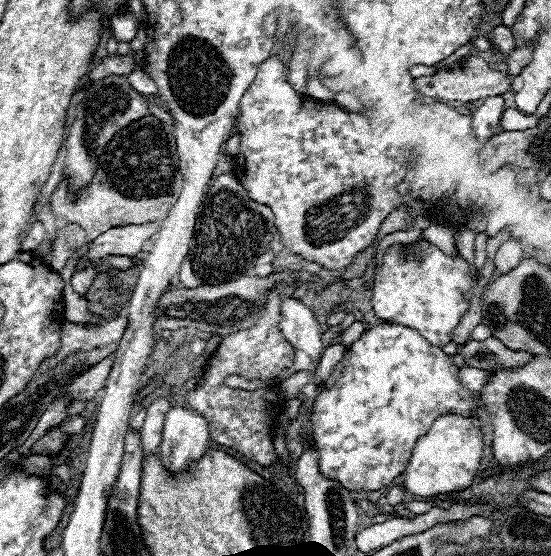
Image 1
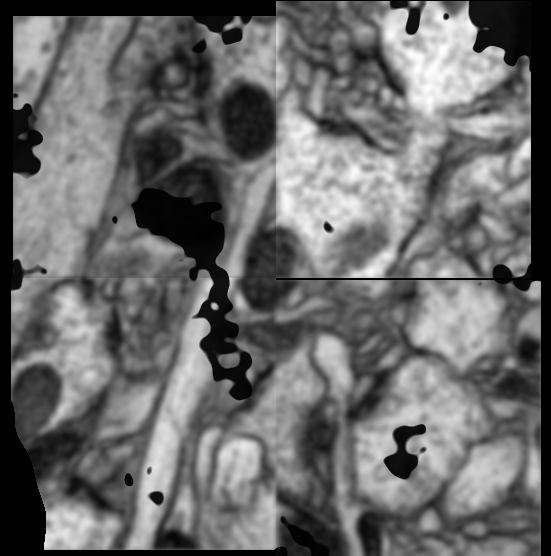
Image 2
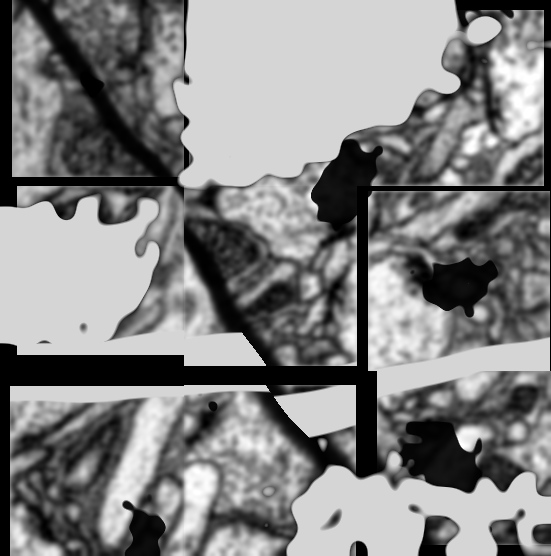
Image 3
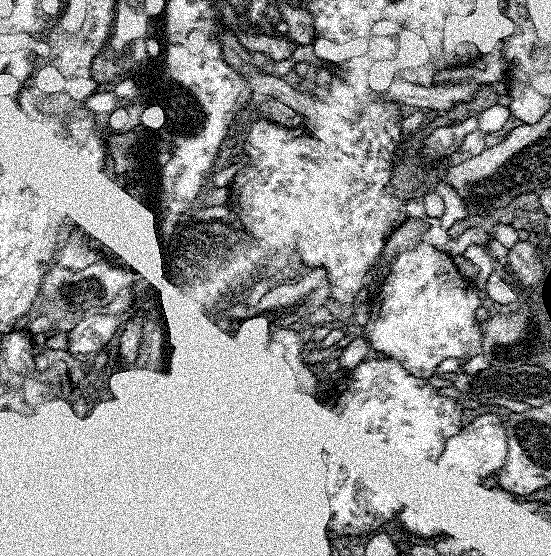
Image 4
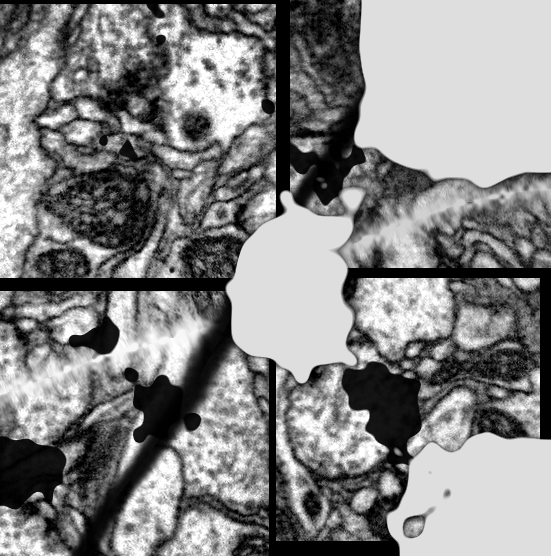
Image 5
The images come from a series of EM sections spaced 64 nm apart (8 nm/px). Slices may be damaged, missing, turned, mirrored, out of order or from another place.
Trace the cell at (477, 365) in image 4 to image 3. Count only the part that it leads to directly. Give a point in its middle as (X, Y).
(445, 398)

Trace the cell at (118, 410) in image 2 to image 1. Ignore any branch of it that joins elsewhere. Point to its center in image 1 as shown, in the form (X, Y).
(85, 386)

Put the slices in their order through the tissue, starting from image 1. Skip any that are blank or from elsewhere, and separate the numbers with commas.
1, 2, 4, 5, 3

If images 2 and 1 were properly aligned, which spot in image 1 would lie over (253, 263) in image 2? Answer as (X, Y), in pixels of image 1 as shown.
(200, 218)

